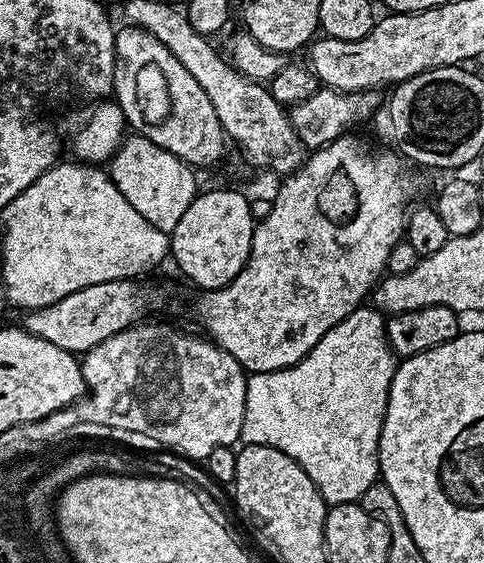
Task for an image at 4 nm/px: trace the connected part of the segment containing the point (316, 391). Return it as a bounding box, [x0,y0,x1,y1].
[241,307,399,507]

